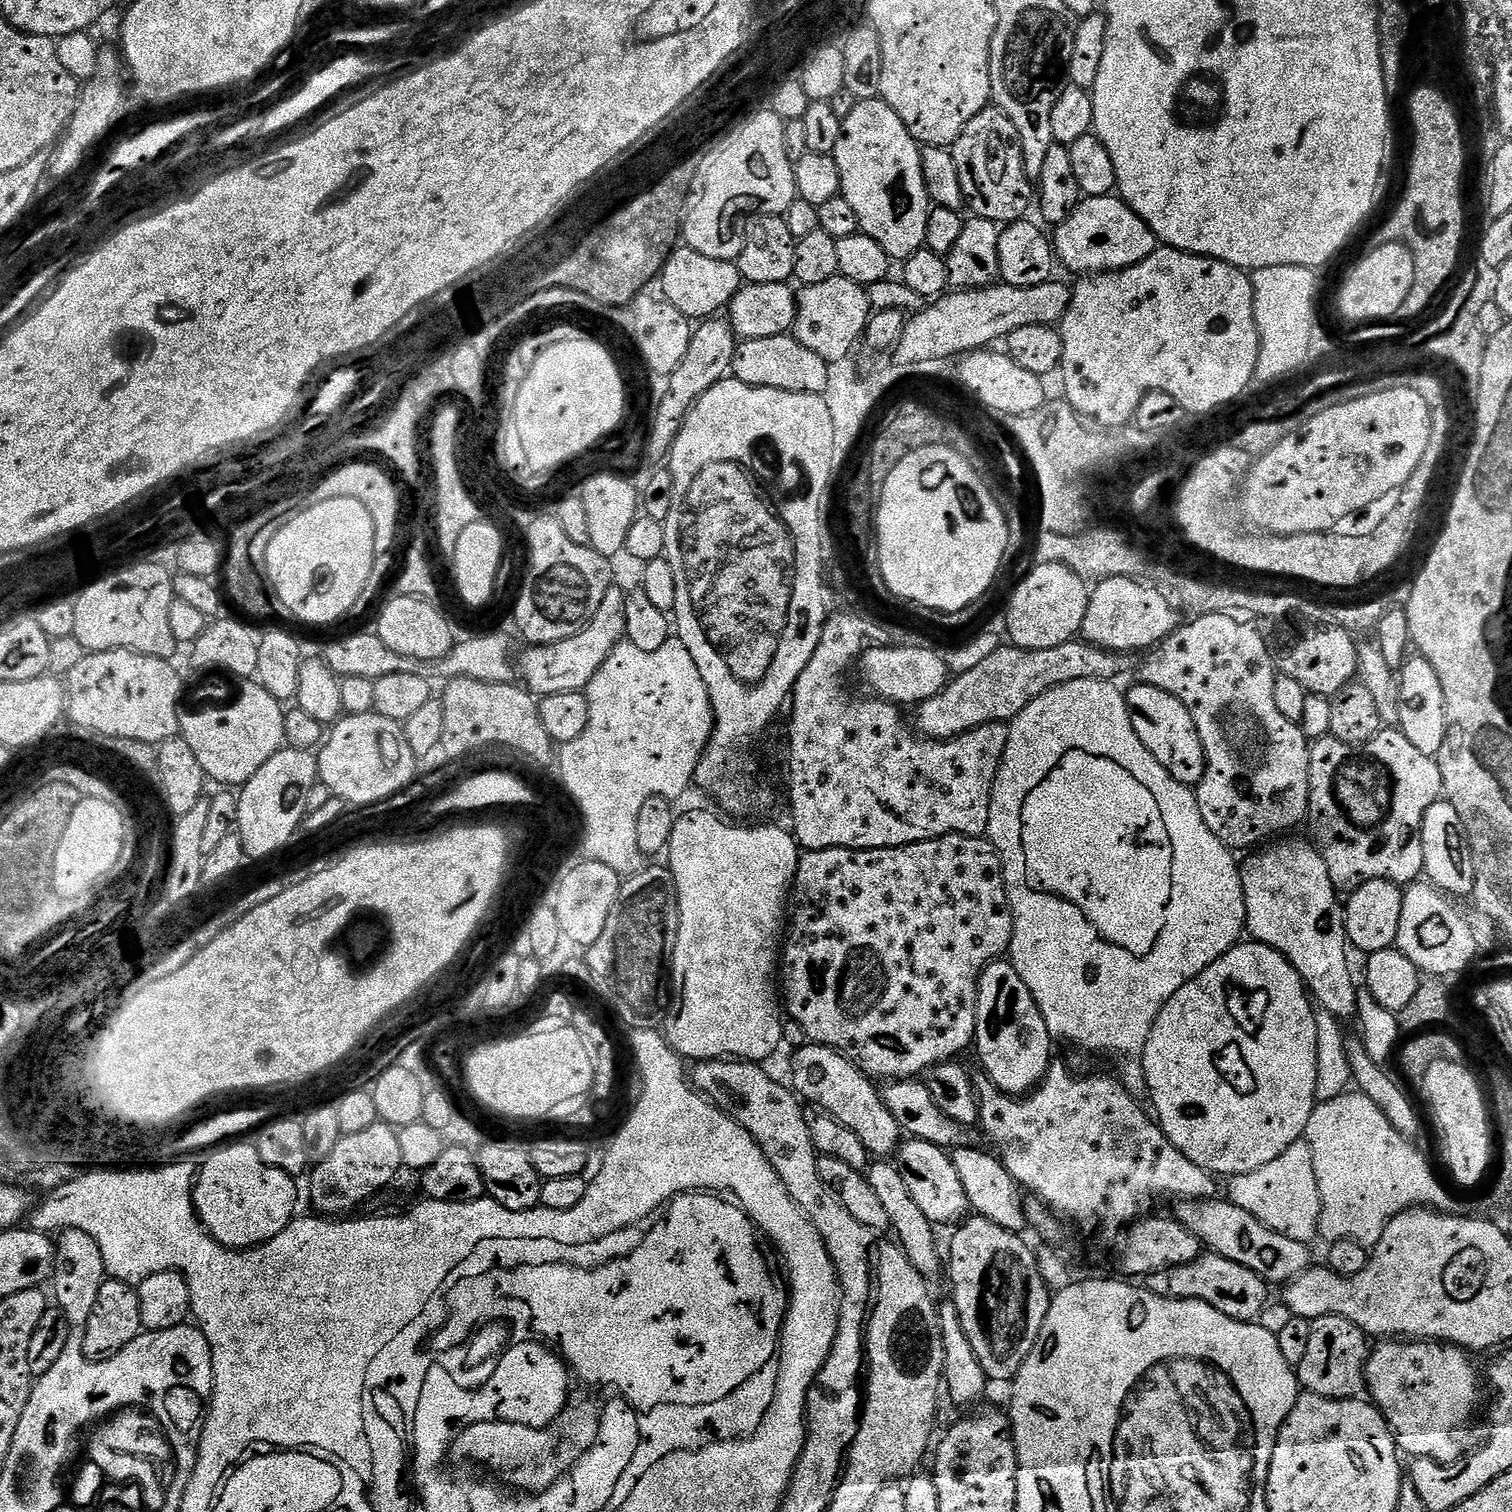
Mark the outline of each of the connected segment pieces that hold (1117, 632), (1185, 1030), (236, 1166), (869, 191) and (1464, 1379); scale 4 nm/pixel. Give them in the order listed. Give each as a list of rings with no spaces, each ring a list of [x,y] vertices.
[[[1126,576],[1106,577],[1091,589],[1086,618],[1079,635],[1089,644],[1097,644],[1107,652],[1136,654],[1139,648],[1151,650],[1178,628],[1177,609],[1167,601],[1159,587]]]
[[[1241,942],[1236,947],[1231,948],[1222,958],[1218,958],[1198,978],[1190,978],[1166,1006],[1158,1014],[1154,1022],[1154,1030],[1150,1030],[1150,1038],[1146,1042],[1143,1050],[1144,1073],[1148,1083],[1148,1100],[1156,1107],[1154,1111],[1155,1119],[1160,1128],[1170,1138],[1170,1142],[1194,1166],[1198,1166],[1202,1171],[1211,1174],[1213,1177],[1231,1178],[1250,1174],[1258,1170],[1258,1166],[1266,1166],[1269,1162],[1274,1162],[1282,1150],[1290,1150],[1294,1142],[1298,1142],[1305,1135],[1307,1122],[1313,1114],[1318,1103],[1316,1099],[1316,1083],[1318,1082],[1318,1062],[1322,1059],[1320,1052],[1320,1028],[1316,1025],[1316,1012],[1310,993],[1304,987],[1304,979],[1294,970],[1294,966],[1281,952],[1275,952],[1270,946],[1259,942]]]
[[[228,1142],[217,1147],[201,1168],[194,1180],[194,1203],[196,1215],[204,1229],[216,1241],[227,1248],[243,1250],[256,1248],[270,1242],[297,1215],[296,1184],[274,1166],[266,1166],[258,1158],[255,1143]]]
[[[879,98],[859,101],[854,110],[850,110],[850,115],[841,120],[840,125],[842,134],[834,153],[838,162],[838,174],[842,174],[840,195],[846,198],[846,202],[850,202],[854,215],[858,217],[860,231],[865,236],[874,238],[874,242],[878,242],[878,246],[882,246],[882,250],[886,250],[886,254],[896,262],[908,260],[910,254],[922,247],[943,257],[954,250],[954,242],[958,242],[962,234],[965,217],[960,212],[938,207],[933,207],[928,216],[930,201],[926,182],[922,178],[921,145],[917,144],[910,130],[902,126],[902,118],[894,114],[892,107]]]
[[[1380,1342],[1377,1344],[1380,1344],[1380,1345],[1378,1345],[1377,1348],[1375,1345],[1375,1347],[1373,1347],[1371,1349],[1371,1351],[1369,1351],[1369,1353],[1368,1353],[1368,1365],[1364,1367],[1364,1383],[1366,1385],[1366,1392],[1367,1392],[1367,1395],[1370,1397],[1371,1403],[1375,1404],[1376,1407],[1380,1409],[1380,1413],[1383,1414],[1385,1422],[1388,1423],[1388,1427],[1389,1427],[1392,1435],[1396,1437],[1396,1443],[1398,1445],[1399,1451],[1404,1454],[1407,1454],[1407,1452],[1409,1452],[1409,1454],[1410,1454],[1409,1457],[1412,1457],[1412,1458],[1423,1458],[1426,1460],[1436,1460],[1436,1461],[1438,1461],[1439,1464],[1453,1464],[1453,1462],[1455,1460],[1463,1460],[1464,1457],[1469,1455],[1469,1453],[1471,1453],[1473,1451],[1473,1449],[1475,1449],[1477,1447],[1477,1444],[1478,1444],[1478,1439],[1476,1440],[1476,1432],[1474,1429],[1472,1429],[1472,1419],[1475,1418],[1476,1411],[1478,1411],[1480,1408],[1480,1404],[1479,1404],[1480,1380],[1481,1380],[1481,1384],[1482,1384],[1482,1376],[1481,1376],[1481,1373],[1480,1373],[1480,1376],[1478,1373],[1476,1373],[1476,1368],[1474,1365],[1472,1365],[1471,1358],[1473,1359],[1473,1357],[1471,1355],[1469,1355],[1469,1353],[1467,1351],[1465,1351],[1465,1349],[1458,1348],[1458,1347],[1456,1347],[1455,1344],[1445,1344],[1443,1342]]]

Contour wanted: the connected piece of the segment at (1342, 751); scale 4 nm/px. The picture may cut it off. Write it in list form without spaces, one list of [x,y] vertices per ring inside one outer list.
[[[1385,727],[1374,738],[1370,738],[1368,744],[1358,744],[1353,747],[1351,744],[1342,742],[1338,738],[1323,736],[1320,740],[1313,740],[1310,744],[1310,786],[1308,787],[1308,815],[1306,825],[1312,831],[1311,843],[1316,845],[1322,858],[1326,862],[1326,870],[1330,870],[1330,882],[1338,890],[1351,890],[1362,886],[1371,880],[1389,880],[1401,886],[1407,886],[1421,879],[1424,870],[1424,855],[1422,854],[1422,822],[1426,818],[1426,810],[1434,806],[1434,802],[1444,795],[1444,783],[1442,782],[1442,770],[1436,764],[1435,759],[1422,750],[1417,750],[1406,738],[1403,732],[1395,727]]]

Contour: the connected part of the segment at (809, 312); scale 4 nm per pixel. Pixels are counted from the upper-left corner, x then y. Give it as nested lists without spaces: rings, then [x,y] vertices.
[[[837,274],[826,278],[826,282],[806,284],[799,289],[791,335],[802,342],[806,350],[814,350],[828,365],[842,362],[853,355],[852,347],[861,343],[872,314],[867,287]]]

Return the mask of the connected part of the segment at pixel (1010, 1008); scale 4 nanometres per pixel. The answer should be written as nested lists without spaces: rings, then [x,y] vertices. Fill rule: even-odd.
[[[1001,958],[995,960],[993,964],[987,964],[980,975],[980,989],[978,990],[978,1002],[976,1003],[976,1039],[974,1041],[974,1052],[980,1055],[980,1064],[983,1075],[994,1082],[994,1086],[998,1086],[1007,1094],[1007,1096],[1022,1097],[1027,1096],[1041,1080],[1044,1079],[1048,1072],[1048,1065],[1053,1063],[1052,1044],[1054,1045],[1054,1037],[1050,1034],[1050,1030],[1046,1026],[1046,1018],[1042,1018],[1042,1010],[1038,1010],[1038,1002],[1034,1002],[1034,994],[1030,994],[1030,990],[1026,986],[1026,982],[1022,982],[1022,974],[1018,974],[1018,970],[1007,959]]]

